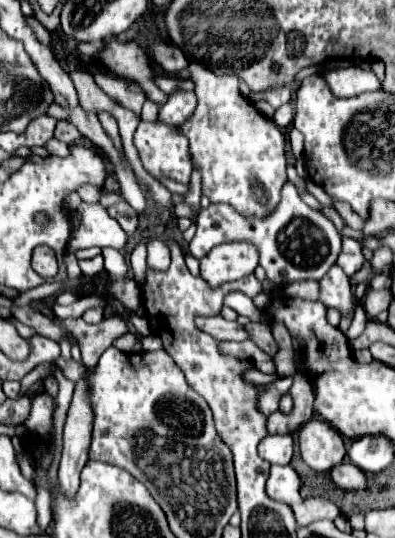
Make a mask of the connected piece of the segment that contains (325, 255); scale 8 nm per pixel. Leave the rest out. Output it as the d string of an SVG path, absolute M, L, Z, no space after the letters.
M292 182L284 184L280 204L262 218L246 218L232 206L210 204L208 208L200 210L196 226L196 236L190 242L192 256L202 258L212 250L212 246L226 242L250 242L256 246L260 254L260 266L266 270L266 276L274 286L324 278L326 270L334 266L342 248L342 236L338 234L336 226L318 210L306 206Z

